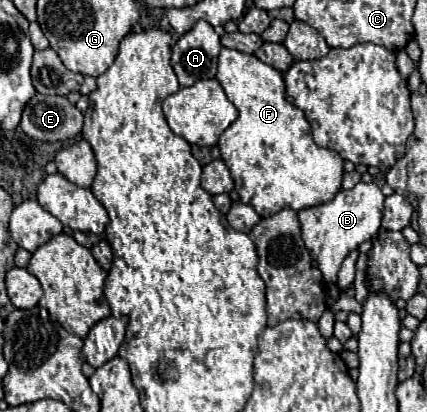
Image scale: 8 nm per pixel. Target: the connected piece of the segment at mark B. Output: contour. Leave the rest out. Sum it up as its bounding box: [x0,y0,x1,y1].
[299,183,385,283]

